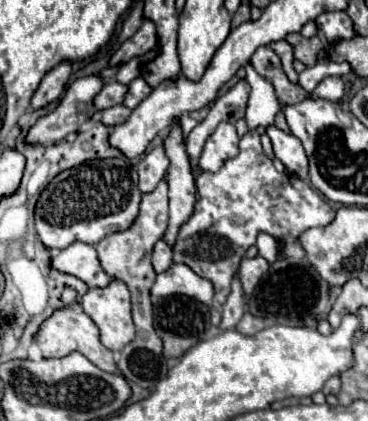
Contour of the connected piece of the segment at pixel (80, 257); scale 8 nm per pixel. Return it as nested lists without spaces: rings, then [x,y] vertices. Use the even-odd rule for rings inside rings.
[[[73,243],[67,249],[53,253],[53,267],[79,277],[89,287],[107,287],[113,279],[105,275],[97,251],[87,243]]]

